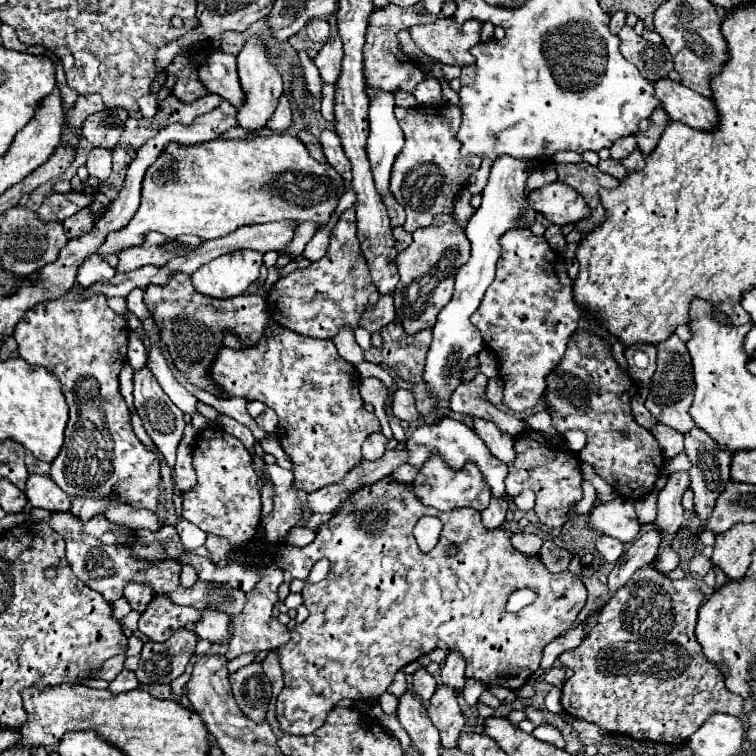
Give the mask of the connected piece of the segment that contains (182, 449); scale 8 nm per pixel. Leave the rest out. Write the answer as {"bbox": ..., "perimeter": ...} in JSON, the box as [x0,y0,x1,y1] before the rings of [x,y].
{"bbox":[175,425,196,491],"perimeter":[[[186,425],[183,437],[177,449],[177,458],[175,463],[175,481],[181,491],[193,489],[195,487],[195,469],[191,465],[191,447],[196,440],[196,431],[192,425]]]}

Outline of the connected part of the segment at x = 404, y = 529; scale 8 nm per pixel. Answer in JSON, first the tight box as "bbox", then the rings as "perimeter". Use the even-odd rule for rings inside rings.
{"bbox":[273,477,587,735],"perimeter":[[[391,477],[349,495],[335,511],[333,519],[317,529],[313,543],[305,547],[283,543],[275,549],[273,561],[283,571],[289,571],[293,579],[305,581],[301,595],[303,605],[311,613],[307,621],[291,629],[291,641],[277,651],[285,681],[285,687],[277,697],[277,719],[281,729],[291,735],[309,735],[317,731],[325,723],[327,713],[341,699],[377,701],[399,669],[429,653],[439,641],[445,641],[447,647],[453,647],[463,655],[467,663],[465,677],[483,681],[485,685],[499,681],[497,685],[517,691],[539,669],[545,645],[573,625],[587,599],[585,585],[577,575],[549,573],[539,557],[529,559],[511,545],[511,531],[485,529],[479,511],[455,509],[453,513],[443,513],[423,507],[415,499],[411,485],[395,483]],[[423,515],[439,517],[443,523],[437,549],[429,555],[419,551],[411,533]],[[447,545],[455,545],[457,553],[447,555]],[[323,557],[329,559],[327,577],[319,583],[309,583],[311,567]],[[523,587],[533,589],[537,599],[517,613],[507,613],[505,603],[509,595]]]}

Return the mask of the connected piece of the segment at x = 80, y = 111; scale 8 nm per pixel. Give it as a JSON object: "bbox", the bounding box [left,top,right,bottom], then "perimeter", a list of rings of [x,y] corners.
{"bbox":[69,95,105,129],"perimeter":[[[81,95],[77,99],[77,105],[75,109],[69,111],[69,127],[71,129],[81,129],[83,121],[93,115],[93,113],[99,113],[99,111],[105,111],[105,103],[99,95]]]}

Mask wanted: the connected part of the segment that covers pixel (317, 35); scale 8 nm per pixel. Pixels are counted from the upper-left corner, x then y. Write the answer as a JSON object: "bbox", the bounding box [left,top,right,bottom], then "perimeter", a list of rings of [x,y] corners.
{"bbox":[307,19,329,43],"perimeter":[[[313,19],[307,25],[307,37],[313,43],[325,43],[329,39],[329,23],[323,21],[323,19]]]}

